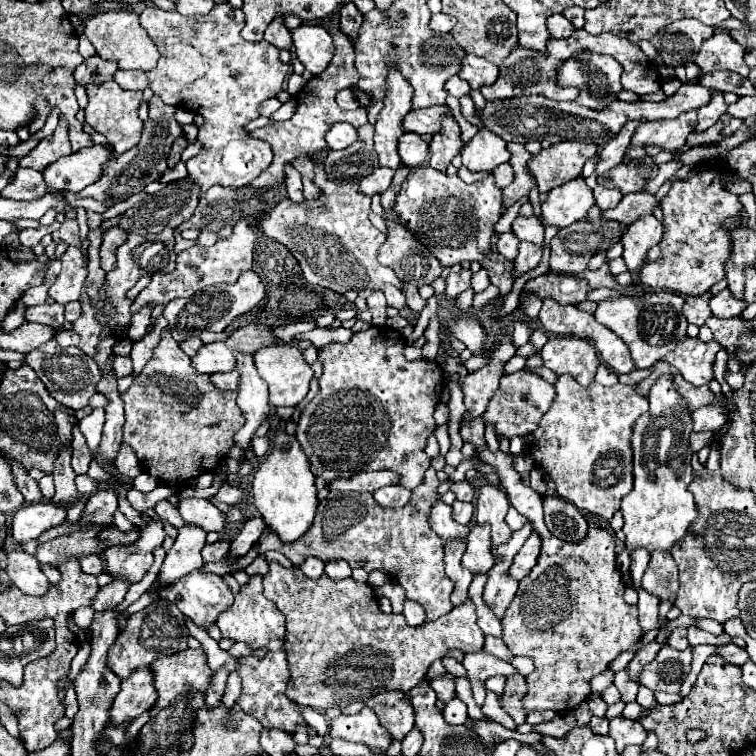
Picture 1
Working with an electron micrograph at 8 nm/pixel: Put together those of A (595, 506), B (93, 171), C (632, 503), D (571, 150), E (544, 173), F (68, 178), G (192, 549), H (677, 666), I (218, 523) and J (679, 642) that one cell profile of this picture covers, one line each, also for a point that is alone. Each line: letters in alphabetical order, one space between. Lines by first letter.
A
B F
C
D E
G
H
I
J

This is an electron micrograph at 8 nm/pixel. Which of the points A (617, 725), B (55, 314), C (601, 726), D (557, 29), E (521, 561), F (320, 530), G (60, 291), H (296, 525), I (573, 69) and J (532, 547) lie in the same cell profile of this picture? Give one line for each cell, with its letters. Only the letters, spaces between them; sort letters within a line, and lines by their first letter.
A
B
C
D
E J
F
G
H
I

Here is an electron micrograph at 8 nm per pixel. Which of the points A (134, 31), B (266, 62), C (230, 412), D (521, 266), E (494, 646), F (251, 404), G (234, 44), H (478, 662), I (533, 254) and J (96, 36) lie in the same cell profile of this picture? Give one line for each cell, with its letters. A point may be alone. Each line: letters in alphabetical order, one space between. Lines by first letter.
A J
B G
C
D I
E
F
H

